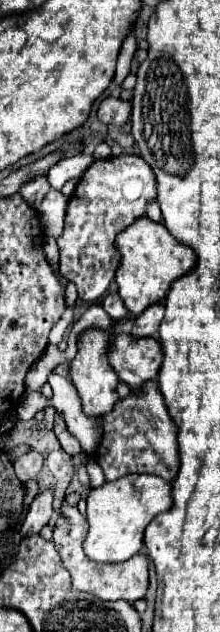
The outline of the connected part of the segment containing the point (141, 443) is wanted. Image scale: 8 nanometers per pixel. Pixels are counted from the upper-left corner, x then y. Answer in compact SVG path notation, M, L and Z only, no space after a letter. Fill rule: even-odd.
M148 382L138 394L130 394L104 416L104 436L96 452L106 480L126 474L154 474L172 482L178 474L178 428L170 418L156 382Z

